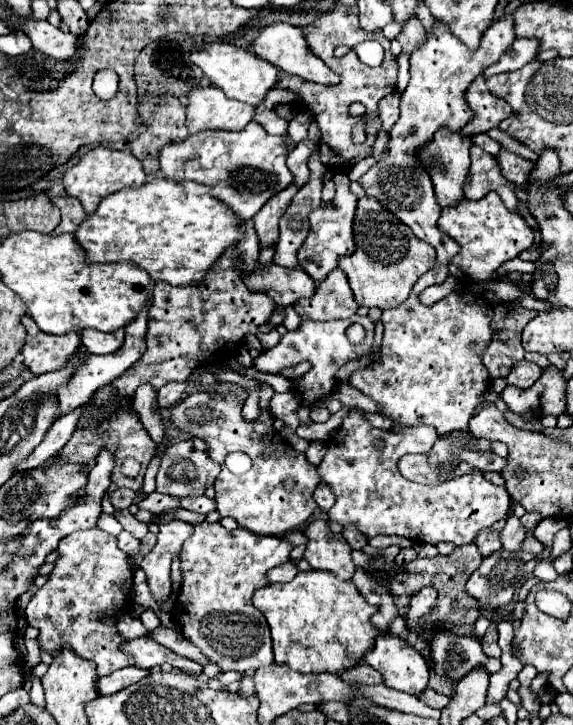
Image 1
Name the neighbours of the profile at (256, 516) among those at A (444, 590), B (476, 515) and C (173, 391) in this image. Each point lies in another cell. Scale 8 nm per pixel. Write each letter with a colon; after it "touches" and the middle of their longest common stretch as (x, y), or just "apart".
A: apart
B: touches (319, 474)
C: touches (177, 403)

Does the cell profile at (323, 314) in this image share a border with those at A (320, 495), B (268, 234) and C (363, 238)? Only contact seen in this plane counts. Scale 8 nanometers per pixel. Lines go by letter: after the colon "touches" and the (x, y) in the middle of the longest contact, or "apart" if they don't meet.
A: apart
B: apart
C: touches (349, 284)

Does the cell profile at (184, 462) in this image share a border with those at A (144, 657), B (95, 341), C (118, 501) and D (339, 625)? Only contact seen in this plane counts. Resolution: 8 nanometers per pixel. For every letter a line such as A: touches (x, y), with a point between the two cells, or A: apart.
A: apart
B: apart
C: apart
D: apart

